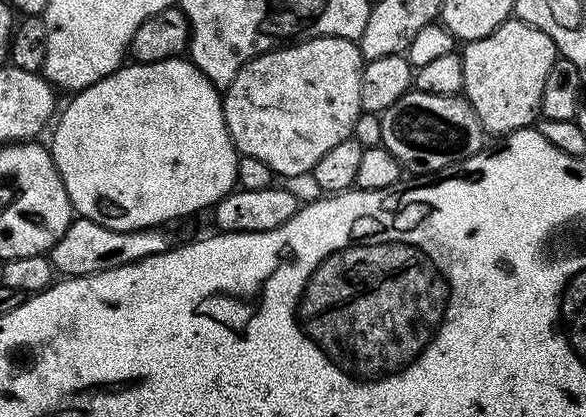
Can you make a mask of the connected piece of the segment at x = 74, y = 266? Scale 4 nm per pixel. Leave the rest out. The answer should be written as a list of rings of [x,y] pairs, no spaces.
[[[75,217],[68,229],[64,229],[64,237],[52,245],[48,258],[59,276],[84,277],[108,269],[120,269],[120,265],[132,265],[153,255],[163,255],[171,246],[170,235],[161,226],[145,227],[143,231],[113,231],[104,225],[96,225],[96,221]]]

